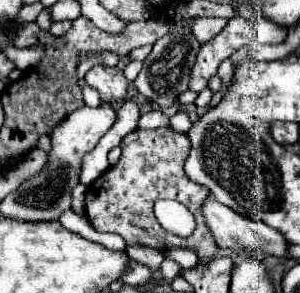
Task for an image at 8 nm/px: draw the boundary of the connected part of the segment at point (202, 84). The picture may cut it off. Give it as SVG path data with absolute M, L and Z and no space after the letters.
M246 18L228 20L226 28L218 36L214 36L210 42L202 44L196 66L192 68L190 90L194 90L194 92L206 90L208 82L216 74L220 62L230 58L244 44L250 44L250 40L252 40L252 22L250 20L246 20Z

